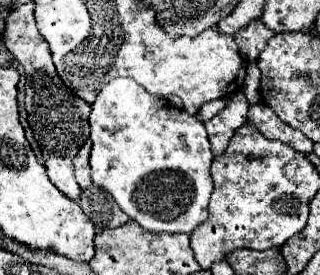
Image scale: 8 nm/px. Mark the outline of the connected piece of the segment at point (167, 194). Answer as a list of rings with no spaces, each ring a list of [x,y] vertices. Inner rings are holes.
[[[117,78],[103,86],[97,100],[91,104],[91,178],[97,186],[105,188],[117,206],[139,226],[151,232],[193,232],[207,218],[211,182],[211,144],[203,122],[189,112],[175,108],[167,100],[151,98],[131,78]]]

